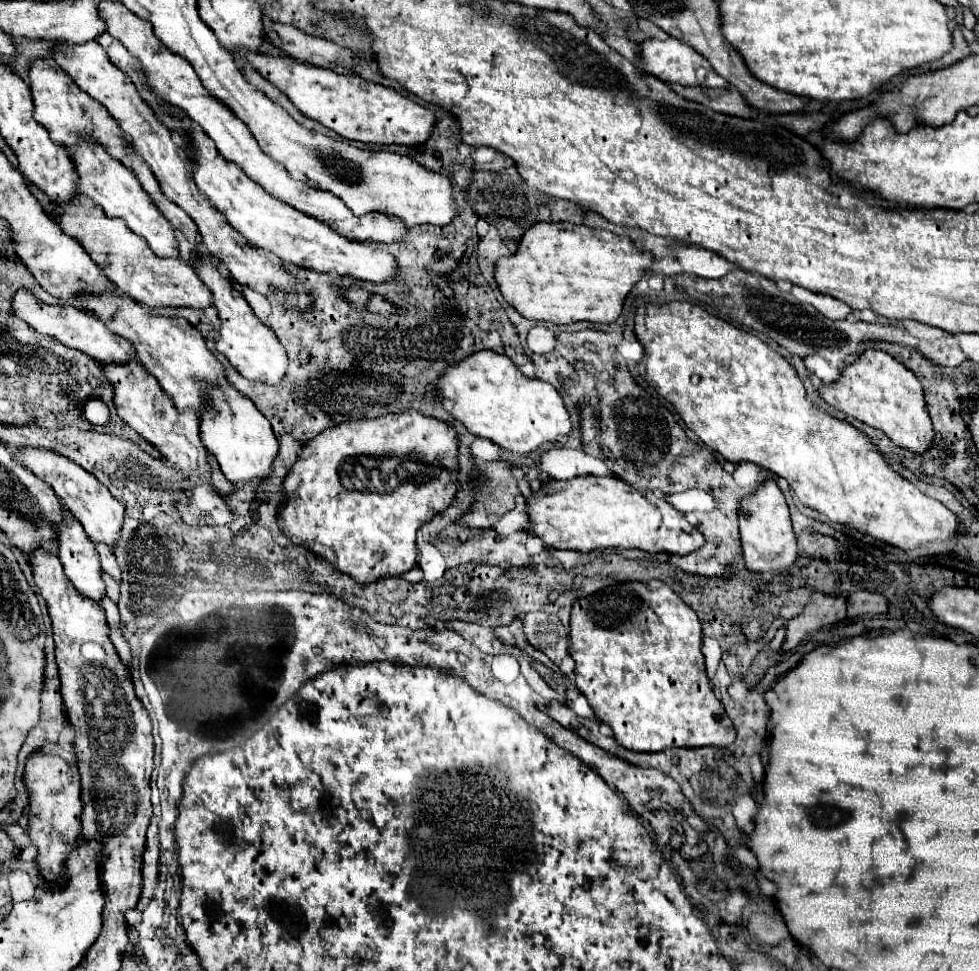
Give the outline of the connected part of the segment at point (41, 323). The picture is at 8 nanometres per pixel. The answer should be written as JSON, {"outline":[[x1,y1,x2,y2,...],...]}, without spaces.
{"outline":[[19,290,15,294,13,310,21,320,25,320,29,326,33,326,39,334,53,336,61,344,65,344,69,348,75,348,75,350,81,350,83,354,95,358,101,364,127,364,131,360,137,360,137,356,133,352,133,344,129,344,129,340,117,336,97,316,89,316,83,310,77,310,73,306,47,306,47,304,41,304,27,290,25,292]]}

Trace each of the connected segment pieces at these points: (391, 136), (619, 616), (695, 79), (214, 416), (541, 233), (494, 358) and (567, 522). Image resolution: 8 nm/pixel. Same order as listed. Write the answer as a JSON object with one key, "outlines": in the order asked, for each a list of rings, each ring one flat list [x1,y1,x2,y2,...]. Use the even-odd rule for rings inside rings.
{"outlines":[[[243,54,243,62,255,66,267,80,271,80,305,116,325,124,343,138,365,144,419,144,429,140,437,116,433,110,403,98,393,88,373,84,359,76,343,76,331,69,307,67,293,58,267,58,263,54],[331,104,339,110,327,110]],[[651,580,651,582,627,582,627,584,615,584,607,586,583,600,577,600,573,604,571,612,571,658,575,660,575,684,577,688,587,696,597,720,605,722,611,730,615,740,633,752,661,752,665,748,699,748,699,746,731,746,735,742,735,728,731,724,731,718,727,716,721,700,715,698,713,688,709,684,709,676,705,670,705,656,701,654,701,622,691,606,687,606,679,594,675,594,665,582]],[[667,38,667,40,645,40,639,44,641,48,641,64,639,70,643,70,645,74,657,76,663,82,679,82,683,86,703,86,703,88,727,88,729,82,721,76,717,76,717,72,713,72,713,68,709,66,709,60,705,60,705,56,701,56,695,48,689,48,689,44,677,40,677,38]],[[233,386,211,388,207,394,213,400,213,410,201,414,201,442,217,458,225,478,233,484,265,480,273,472,273,460,279,452,279,440,269,420]],[[537,222,533,224,521,238,519,242,519,250,511,256,511,258,499,258,497,264,495,264,495,280,499,284,499,290,503,294,503,298,521,314,525,316,527,320,537,320,537,322,553,322,553,324,573,324,573,322,581,322,581,320,587,320,587,322,593,322,593,324,611,324,615,322,619,316,621,316,621,310,623,310,623,302,627,298,627,294,631,292,631,288,647,274,647,268,653,264,653,254,651,252,643,252,635,246,633,240,629,238,619,238,615,234,611,234,609,230,603,230,603,228,589,228,585,224,571,224,571,222,555,222,555,224,547,224,547,222]],[[491,350,475,352,467,358,463,358,461,364,451,366,449,372,445,372,439,378,437,388,441,392,439,398,441,398,443,408,449,414,453,414,457,420,461,420,471,434,475,434,479,438,487,438,509,452,531,454,545,444,555,444,557,436,571,434,571,416,569,416,569,410,567,410,563,398,559,396,559,392,547,382,523,376,509,356,491,352]],[[579,476,541,486,527,500,531,532,551,548,593,552,605,548,637,548,649,554,691,554,705,544,705,536,669,502,651,502,645,494,615,476]]]}

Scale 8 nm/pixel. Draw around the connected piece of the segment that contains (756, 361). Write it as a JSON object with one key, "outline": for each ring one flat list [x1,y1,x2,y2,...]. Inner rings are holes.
{"outline":[[687,302,639,306,635,316,635,334,645,348,641,364,645,366,647,360,647,382,669,400,685,424,725,460,733,464,753,462,763,466,765,470,785,478,805,506,825,514,831,522,857,528,859,532,901,550,913,550,919,544,935,540,957,540,963,534,959,516,897,474,863,432,849,422,817,410,813,402,807,400,797,370,755,334,739,330]]}

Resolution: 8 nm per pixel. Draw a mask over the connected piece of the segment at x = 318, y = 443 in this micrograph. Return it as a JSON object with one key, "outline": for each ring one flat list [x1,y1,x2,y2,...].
{"outline":[[405,410,399,414,387,414,387,416,379,416,379,418,347,420,347,422,341,422,341,424,321,432,317,438,313,438,313,440,309,440,309,444,305,444,305,450,299,454,297,462,293,464,293,468,289,470,289,474,285,478,285,488,283,488,285,498,283,498,283,508,279,512,279,524,281,524,281,530,287,534,287,538,293,544,313,550,315,554,325,558,329,564,333,564,337,570,349,574,355,582,371,584,371,582,379,580,381,576,401,576,417,566,417,544,415,544,417,530,425,522,429,522,435,514,445,512,451,506,451,502,455,500,459,488,453,480,453,474,457,474,457,470,459,470,459,436,449,422,437,420,433,416,421,416,421,412,413,412,413,410]]}

